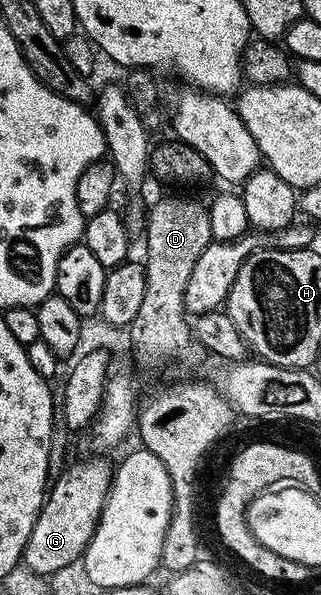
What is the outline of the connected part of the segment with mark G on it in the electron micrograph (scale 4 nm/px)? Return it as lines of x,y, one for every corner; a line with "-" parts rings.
106,457
83,459
86,459
83,463
72,464
58,480
55,478
49,484
47,497
36,517
36,525
32,525
32,533
22,551
21,562
25,570
39,577
50,577
58,569
81,560
102,516
112,482
112,463
110,467
109,458

